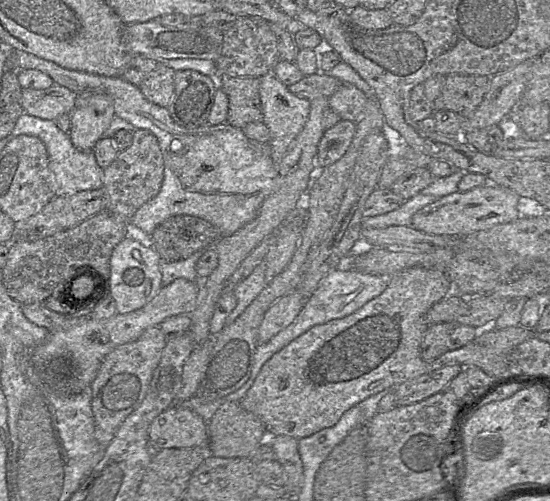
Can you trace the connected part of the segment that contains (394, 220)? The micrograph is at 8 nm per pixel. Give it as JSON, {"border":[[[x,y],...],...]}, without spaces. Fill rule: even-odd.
{"border":[[[419,193],[405,202],[396,210],[386,214],[362,218],[362,228],[382,229],[390,226],[411,226],[413,215],[434,202],[434,197]]]}

